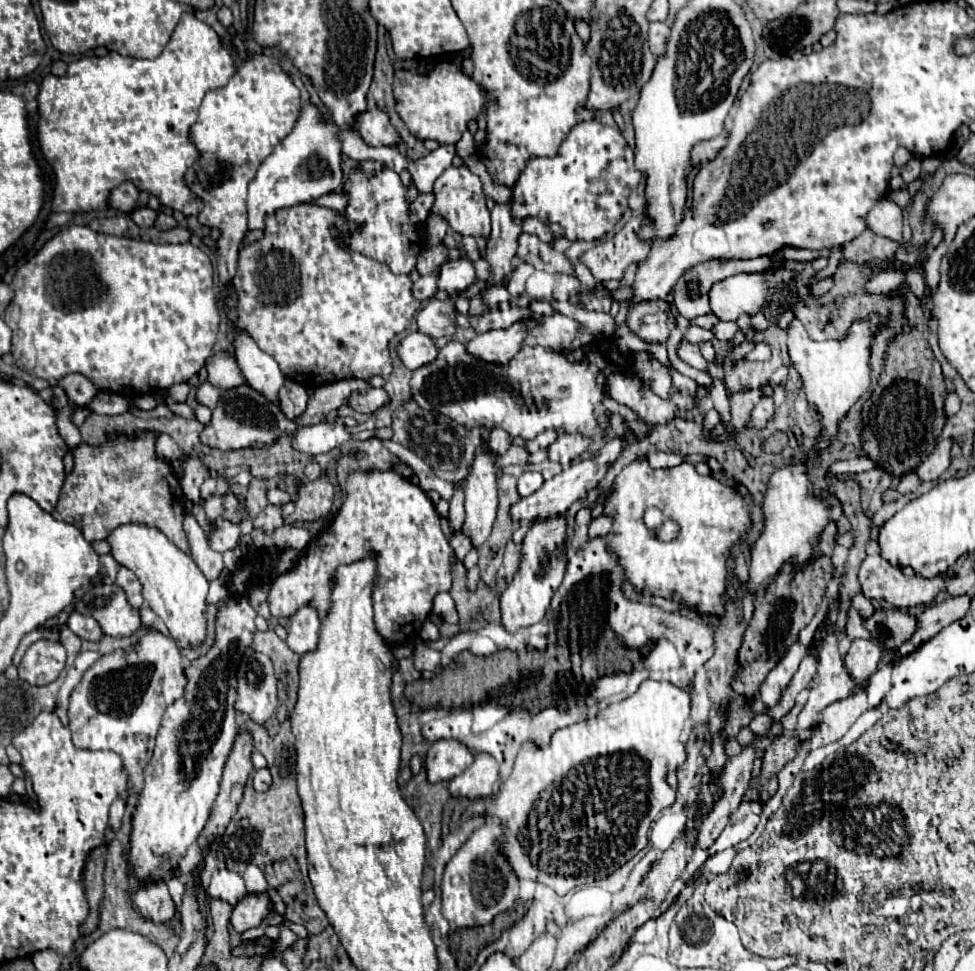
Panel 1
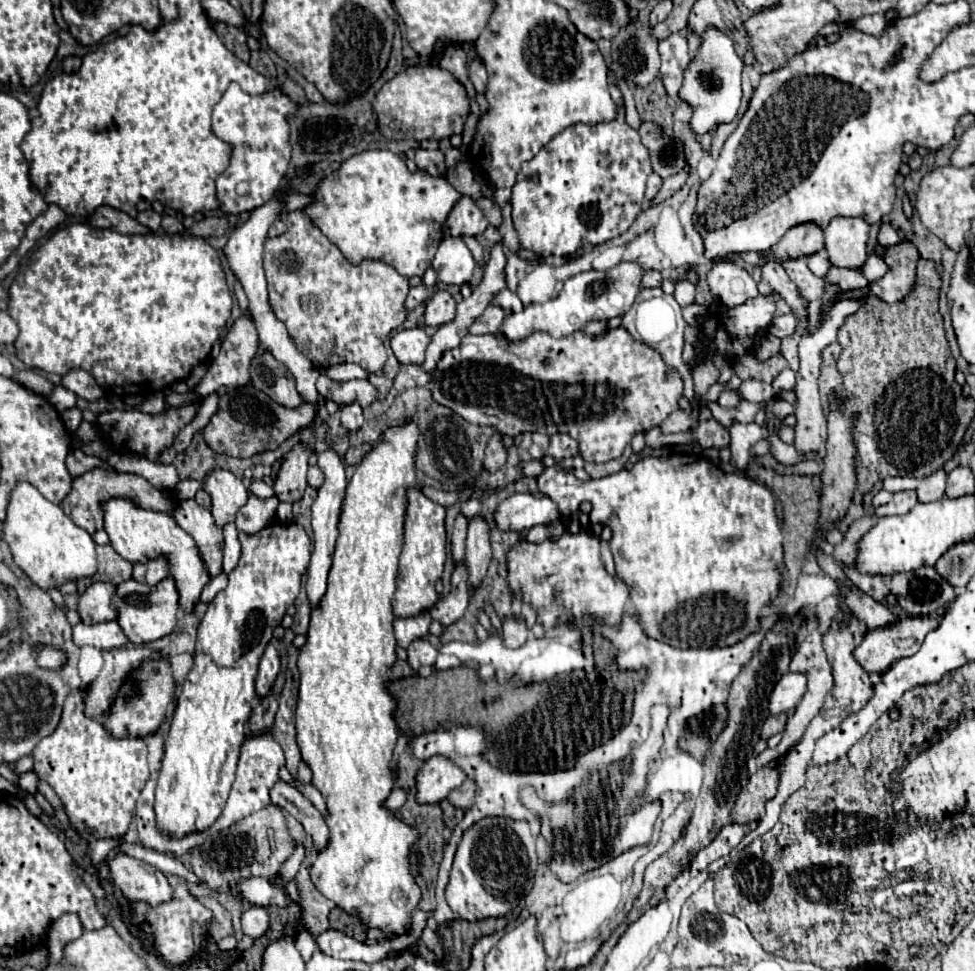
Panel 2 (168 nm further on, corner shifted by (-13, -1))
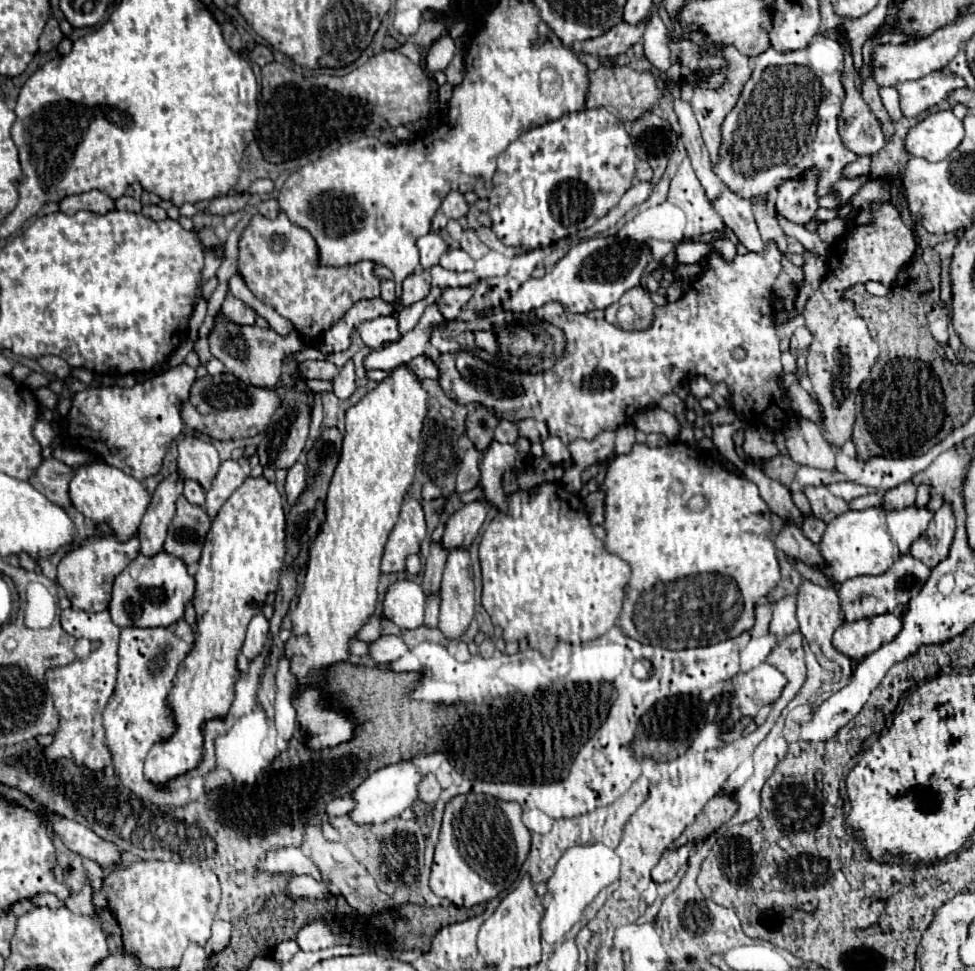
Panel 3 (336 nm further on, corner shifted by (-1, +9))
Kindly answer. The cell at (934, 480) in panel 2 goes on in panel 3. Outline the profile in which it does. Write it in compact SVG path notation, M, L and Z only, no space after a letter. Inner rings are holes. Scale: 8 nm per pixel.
M905 481L905 483L901 483L901 485L883 493L881 507L885 511L895 511L895 509L901 509L901 507L909 507L909 505L913 505L915 495L917 495L917 487L909 481Z

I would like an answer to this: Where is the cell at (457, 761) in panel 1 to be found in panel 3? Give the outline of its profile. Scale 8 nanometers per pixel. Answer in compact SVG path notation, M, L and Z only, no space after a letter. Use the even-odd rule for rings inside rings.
M399 761L395 765L377 769L353 791L355 807L349 811L351 821L357 825L377 825L401 815L417 799L417 785L421 779L423 779L423 773L411 761Z

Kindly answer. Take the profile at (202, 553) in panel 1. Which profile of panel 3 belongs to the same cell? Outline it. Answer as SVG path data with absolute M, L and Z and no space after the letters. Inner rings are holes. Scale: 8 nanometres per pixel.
M183 495L177 499L177 513L169 523L167 539L163 549L179 559L183 559L189 567L195 567L201 557L201 547L205 543L205 535L211 527L209 515L191 505Z

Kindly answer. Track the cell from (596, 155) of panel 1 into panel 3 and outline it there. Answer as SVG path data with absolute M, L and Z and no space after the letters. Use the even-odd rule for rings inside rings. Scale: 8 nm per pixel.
M605 107L583 109L521 133L497 159L487 215L497 239L507 247L539 249L591 227L619 203L635 177L637 155L623 123Z

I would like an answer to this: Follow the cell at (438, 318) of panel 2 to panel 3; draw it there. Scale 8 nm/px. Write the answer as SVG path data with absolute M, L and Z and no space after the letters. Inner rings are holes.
M415 269L411 275L405 277L403 281L403 291L401 291L401 305L413 305L415 301L423 299L431 289L431 275L427 269Z

